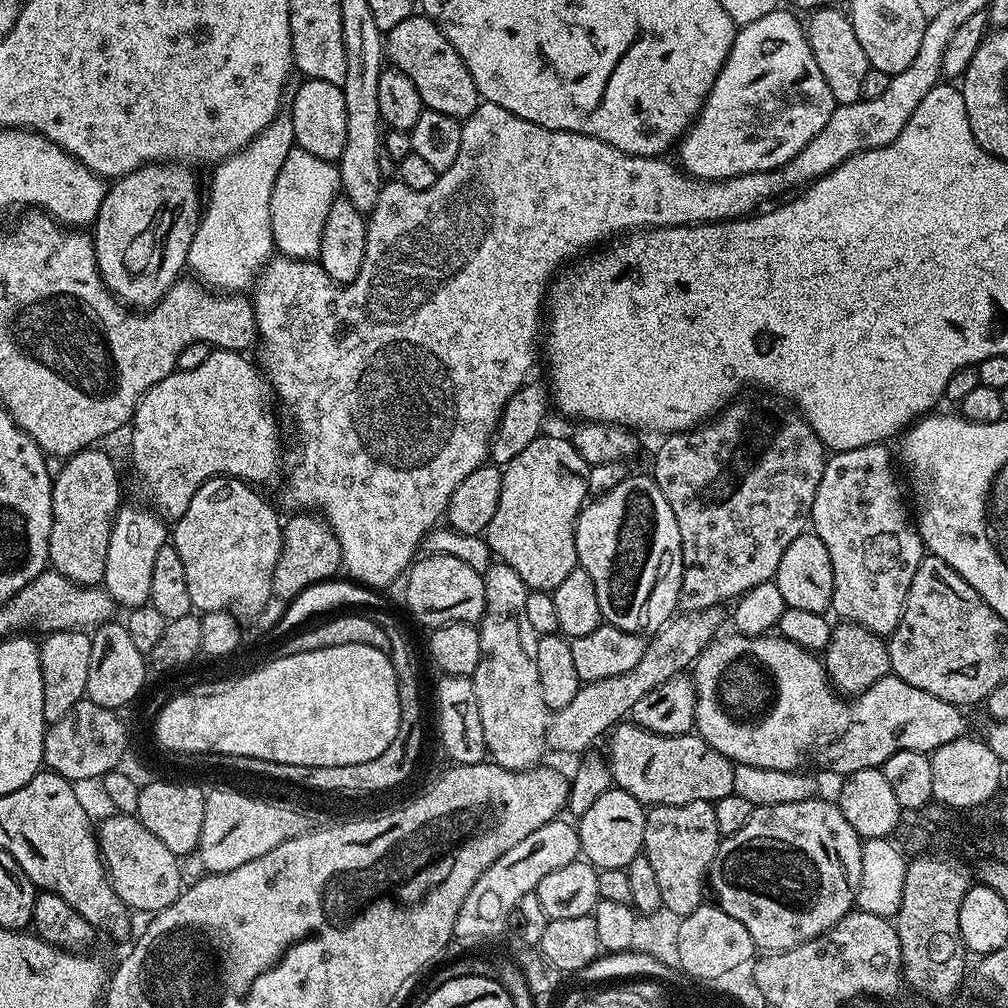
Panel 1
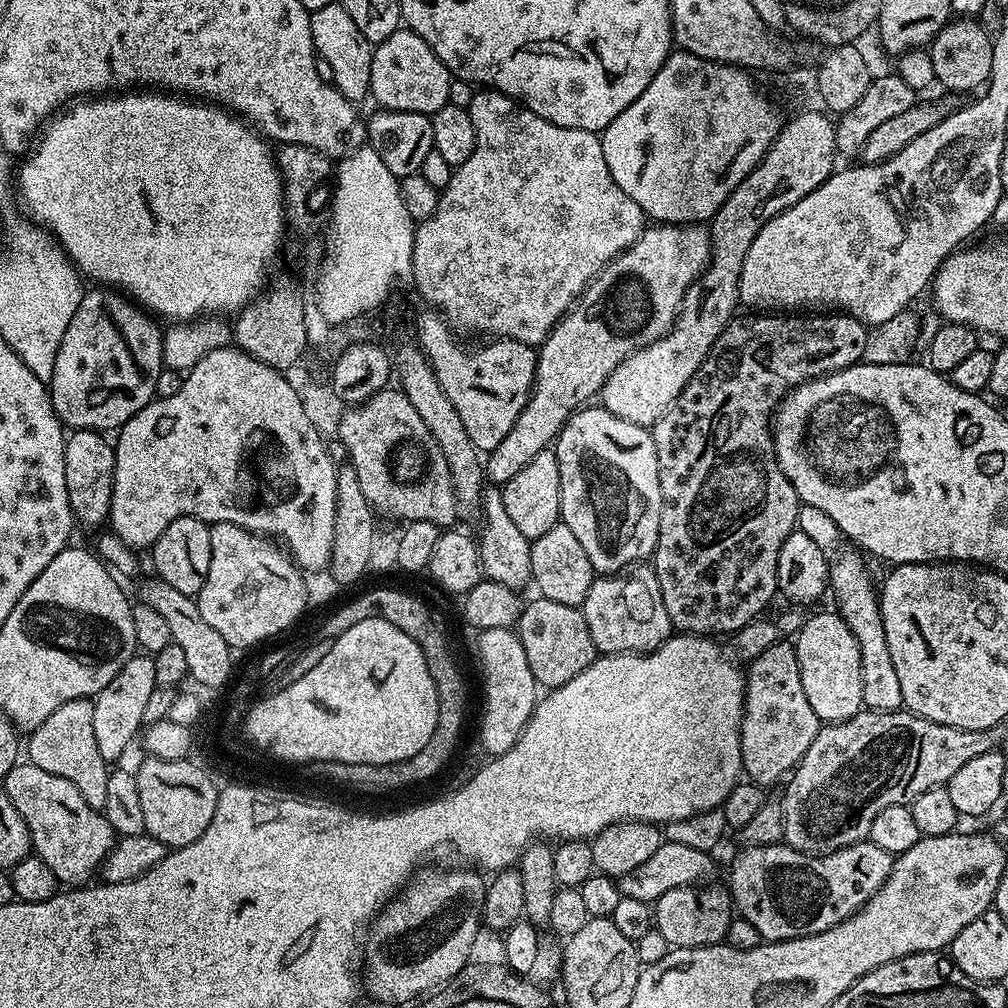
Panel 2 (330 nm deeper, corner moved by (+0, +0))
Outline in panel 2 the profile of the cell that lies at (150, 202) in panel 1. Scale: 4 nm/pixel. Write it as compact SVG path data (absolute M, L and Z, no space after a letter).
M108 286L89 287L78 310L74 310L74 318L70 318L70 326L66 326L66 334L62 334L62 346L58 346L50 381L50 395L52 408L65 429L89 428L92 432L111 433L134 418L134 414L152 403L156 396L158 374L164 368L164 332L156 325L158 320L153 313L137 306L131 299L116 300L115 295L117 293Z

